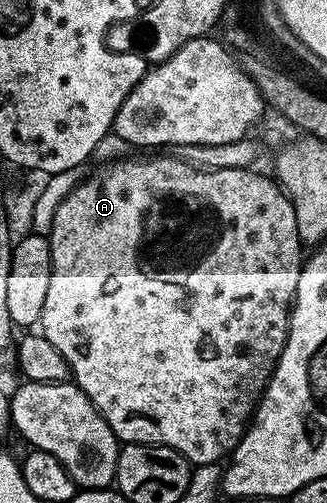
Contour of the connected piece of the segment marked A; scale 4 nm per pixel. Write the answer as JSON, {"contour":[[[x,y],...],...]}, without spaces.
{"contour":[[[129,156],[124,160],[112,163],[106,169],[109,171],[102,178],[86,177],[78,182],[77,187],[65,197],[63,204],[59,204],[59,208],[53,217],[53,227],[47,235],[49,247],[51,248],[53,271],[51,272],[51,284],[47,287],[47,301],[43,304],[43,316],[39,323],[39,330],[47,340],[51,340],[51,344],[55,344],[55,348],[59,348],[59,352],[63,352],[63,356],[69,365],[72,381],[88,396],[93,407],[103,416],[103,420],[107,420],[111,432],[115,432],[118,443],[135,446],[169,446],[175,452],[182,454],[194,467],[220,463],[226,456],[232,455],[233,449],[240,444],[241,438],[246,432],[247,423],[252,419],[253,412],[257,409],[257,404],[260,402],[262,394],[265,393],[265,386],[269,383],[269,377],[271,377],[274,368],[277,366],[277,361],[283,352],[285,341],[289,335],[289,316],[293,308],[299,276],[303,269],[303,257],[301,258],[303,243],[295,224],[295,208],[289,195],[272,177],[269,177],[270,179],[264,178],[263,175],[256,174],[253,168],[244,170],[236,170],[235,168],[199,170],[196,166],[192,166],[190,162],[184,162],[180,156],[173,156],[173,158],[133,157]]]}

